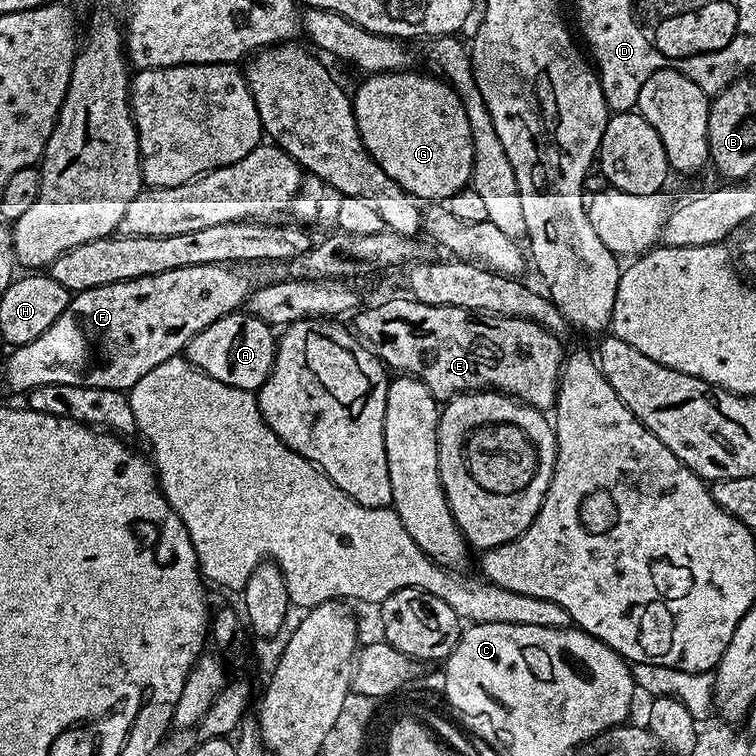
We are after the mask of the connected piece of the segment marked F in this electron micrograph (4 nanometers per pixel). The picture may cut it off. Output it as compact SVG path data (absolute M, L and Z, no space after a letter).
M223 264L182 266L182 270L166 270L162 274L94 286L75 293L62 318L58 318L46 334L40 334L34 342L21 344L9 351L12 353L4 364L4 384L10 391L20 394L27 393L29 388L54 382L62 382L66 386L132 388L142 374L150 374L154 366L162 366L162 362L181 355L198 330L206 330L206 326L218 322L218 318L229 316L247 301L254 282L244 272L247 271Z

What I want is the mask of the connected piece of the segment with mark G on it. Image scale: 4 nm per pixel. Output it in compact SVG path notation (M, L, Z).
M412 71L378 72L364 78L352 96L352 113L366 150L399 188L420 202L447 202L458 190L469 187L472 178L470 123L462 100L443 79Z

